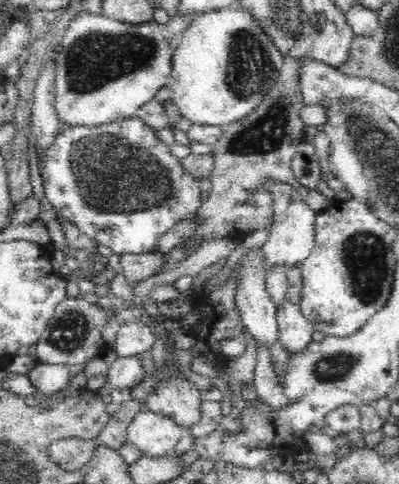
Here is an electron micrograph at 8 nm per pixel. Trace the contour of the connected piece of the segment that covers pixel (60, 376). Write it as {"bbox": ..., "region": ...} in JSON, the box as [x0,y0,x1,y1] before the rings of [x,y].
{"bbox":[28,362,72,393],"region":[[[43,362],[28,373],[28,383],[41,393],[53,393],[67,385],[72,379],[71,367],[65,362],[56,364]]]}

